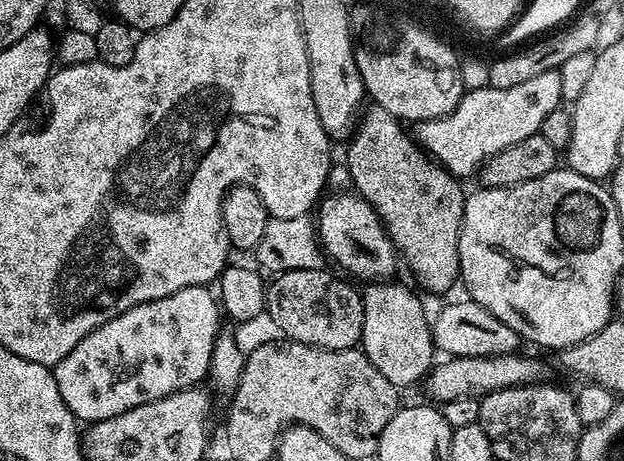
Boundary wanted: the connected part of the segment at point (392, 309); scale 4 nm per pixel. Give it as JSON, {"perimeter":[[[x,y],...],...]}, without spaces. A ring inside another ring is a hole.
{"perimeter":[[[384,279],[368,284],[362,290],[365,323],[361,348],[364,355],[397,387],[415,385],[424,380],[437,361],[435,341],[431,338],[429,313],[419,302],[420,294],[407,285],[398,285],[395,279]]]}

